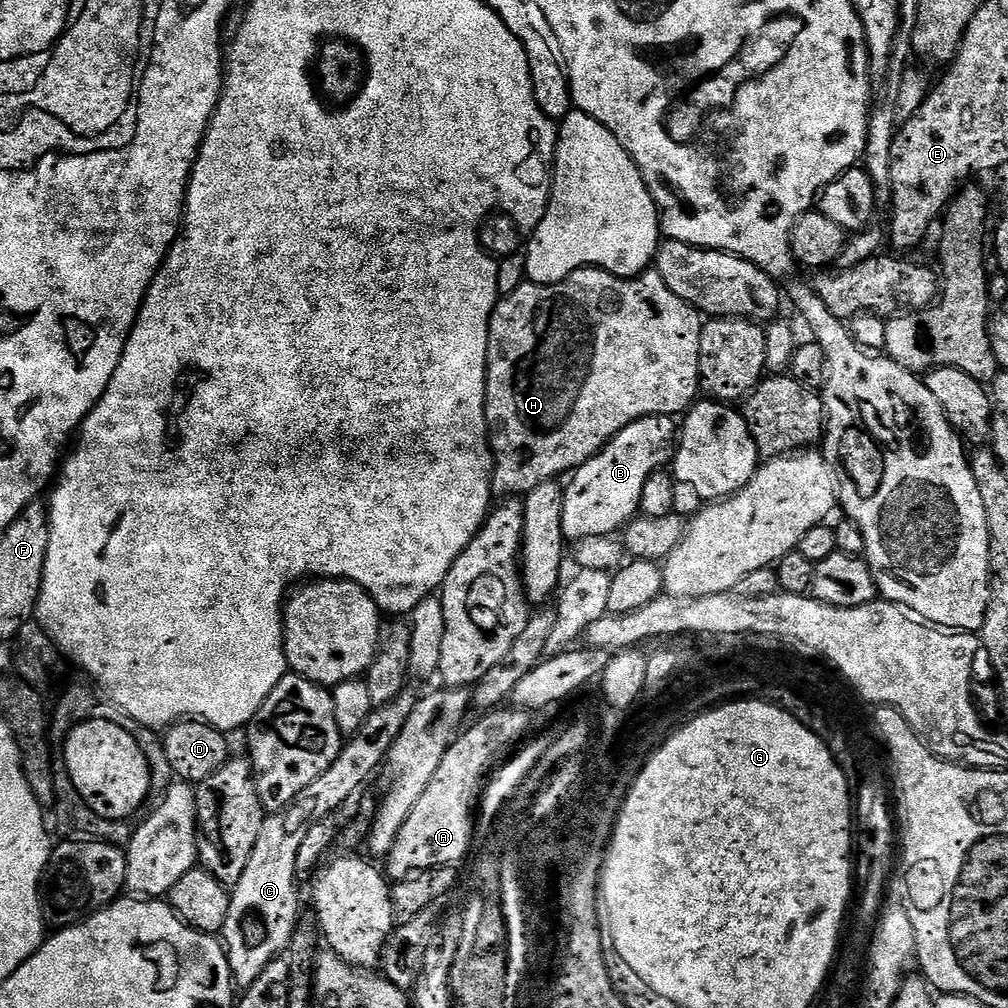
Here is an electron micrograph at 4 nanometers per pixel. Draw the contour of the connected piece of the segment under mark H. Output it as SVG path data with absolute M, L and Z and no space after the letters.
M580 268L575 274L567 276L566 279L557 284L533 284L526 282L518 290L507 293L497 303L492 315L490 342L488 343L488 431L494 453L493 493L500 498L516 498L521 494L527 494L530 490L534 490L534 486L538 486L542 482L563 477L563 472L568 472L567 474L575 473L576 469L583 466L587 460L597 456L618 433L626 430L626 426L630 426L630 422L638 422L647 416L671 416L676 418L681 414L687 413L688 409L697 403L698 397L701 395L699 392L702 392L702 334L704 333L704 325L705 321L702 319L701 313L697 312L695 306L685 302L678 294L674 294L674 290L670 290L670 286L666 286L666 282L660 277L660 273L655 270L648 270L635 278L629 278L627 276L615 276L613 272L608 272L605 268Z

